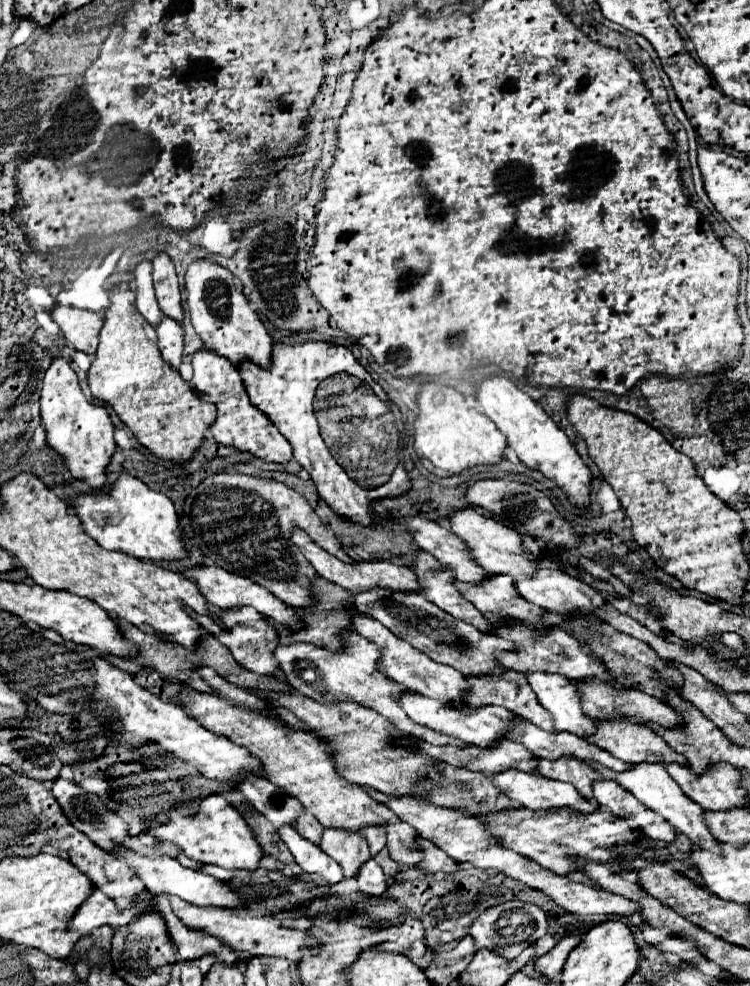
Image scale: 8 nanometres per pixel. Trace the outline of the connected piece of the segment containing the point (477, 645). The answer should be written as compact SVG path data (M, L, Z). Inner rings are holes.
M374 588L366 590L362 594L354 596L356 608L362 614L368 614L370 618L378 620L386 628L390 628L398 638L410 642L414 648L422 650L426 656L440 664L448 664L456 668L462 674L494 674L502 672L504 668L498 664L494 654L502 650L514 650L514 644L498 638L494 634L482 634L478 628L470 626L468 622L462 622L460 618L454 618L428 602L420 592L418 594L394 594L394 590L386 588Z

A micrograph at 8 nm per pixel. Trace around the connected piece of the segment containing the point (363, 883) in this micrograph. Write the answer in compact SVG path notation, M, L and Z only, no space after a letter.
M372 858L366 862L366 866L362 866L356 882L358 882L358 890L364 894L370 894L370 896L382 894L388 886L388 880L386 880L382 868Z

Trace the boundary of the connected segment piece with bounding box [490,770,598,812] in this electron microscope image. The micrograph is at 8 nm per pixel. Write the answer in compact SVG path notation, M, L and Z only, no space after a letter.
M504 770L490 778L496 788L500 788L510 800L520 802L526 808L532 810L548 810L548 808L560 808L568 806L578 812L592 812L598 810L598 804L594 800L582 798L574 786L542 778L536 772L522 772L522 770Z

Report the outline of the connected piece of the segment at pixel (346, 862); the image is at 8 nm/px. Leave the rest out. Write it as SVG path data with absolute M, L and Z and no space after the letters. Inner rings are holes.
M324 828L320 848L342 866L346 878L354 876L358 868L370 858L368 842L360 830Z

